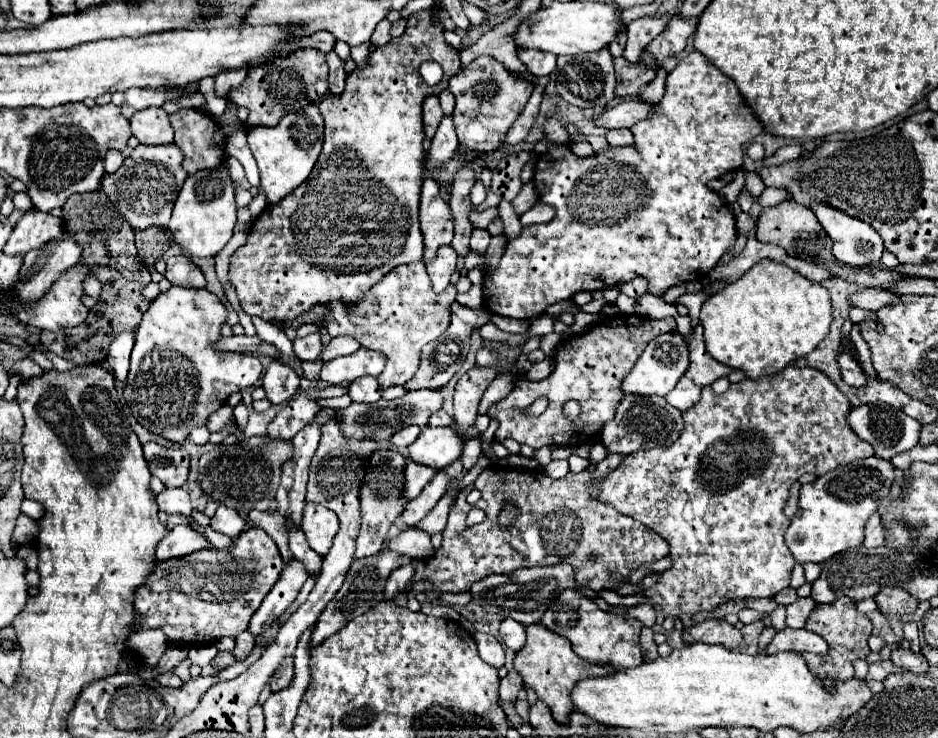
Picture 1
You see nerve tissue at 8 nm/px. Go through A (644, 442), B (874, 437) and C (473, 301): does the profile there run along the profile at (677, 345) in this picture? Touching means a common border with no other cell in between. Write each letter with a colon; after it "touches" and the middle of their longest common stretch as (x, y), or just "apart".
A: touches (644, 395)
B: apart
C: apart

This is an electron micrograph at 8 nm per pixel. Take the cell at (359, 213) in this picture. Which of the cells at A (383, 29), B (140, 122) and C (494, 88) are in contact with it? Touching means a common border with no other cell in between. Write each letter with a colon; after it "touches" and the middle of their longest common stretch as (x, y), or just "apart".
A: touches (384, 44)
B: apart
C: touches (453, 77)

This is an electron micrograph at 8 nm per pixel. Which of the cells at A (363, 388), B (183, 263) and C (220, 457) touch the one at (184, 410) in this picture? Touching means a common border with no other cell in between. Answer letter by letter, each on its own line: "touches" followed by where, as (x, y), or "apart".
A: apart
B: touches (188, 286)
C: apart

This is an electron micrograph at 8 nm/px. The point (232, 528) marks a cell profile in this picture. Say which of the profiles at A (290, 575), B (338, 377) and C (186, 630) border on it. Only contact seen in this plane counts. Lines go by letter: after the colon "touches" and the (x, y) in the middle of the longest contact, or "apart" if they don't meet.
A: apart
B: apart
C: touches (241, 532)

